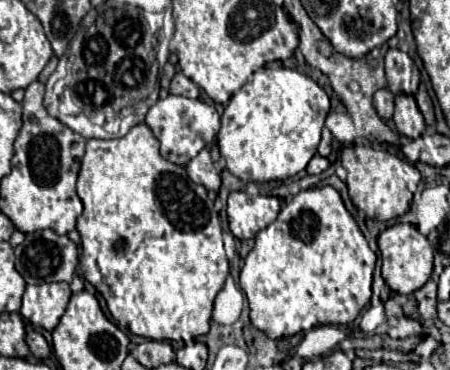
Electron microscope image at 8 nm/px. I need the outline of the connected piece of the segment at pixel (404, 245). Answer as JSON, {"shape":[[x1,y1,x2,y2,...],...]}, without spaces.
{"shape":[[395,223,379,235,377,243,379,243,381,259,383,259,383,279,393,291,401,295,409,295,425,285,425,281,429,279,433,271,433,247,429,245,427,237,417,231,415,225]]}

